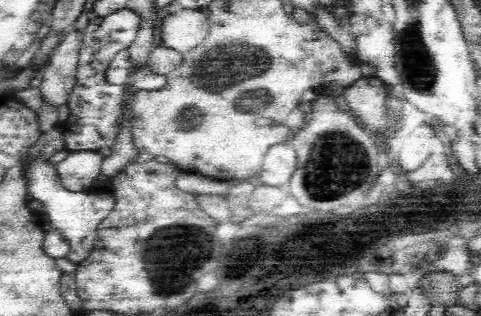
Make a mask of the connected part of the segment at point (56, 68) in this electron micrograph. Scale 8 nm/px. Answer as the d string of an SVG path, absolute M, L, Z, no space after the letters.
M74 26L66 32L58 48L50 54L50 62L44 68L42 82L38 86L42 102L54 110L58 106L68 104L70 92L76 86L78 60L82 50L82 36Z

